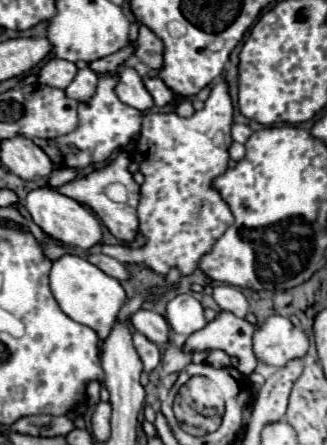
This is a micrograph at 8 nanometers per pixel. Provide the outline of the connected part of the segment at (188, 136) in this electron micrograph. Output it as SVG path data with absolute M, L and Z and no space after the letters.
M218 80L210 96L200 112L194 112L190 118L180 118L176 112L158 112L158 114L148 114L142 120L142 130L138 136L136 150L132 152L132 158L140 164L140 172L144 174L144 184L142 188L142 198L138 204L138 220L140 220L140 232L148 238L146 246L134 250L130 246L118 248L118 246L106 246L106 244L96 244L86 254L108 254L120 262L144 262L150 266L154 272L168 274L170 268L180 268L182 274L192 274L198 268L198 260L202 254L210 252L212 244L226 232L226 228L234 222L234 216L222 196L210 186L210 182L220 176L228 168L228 146L232 144L230 138L230 126L232 126L232 98L228 92L226 80Z

